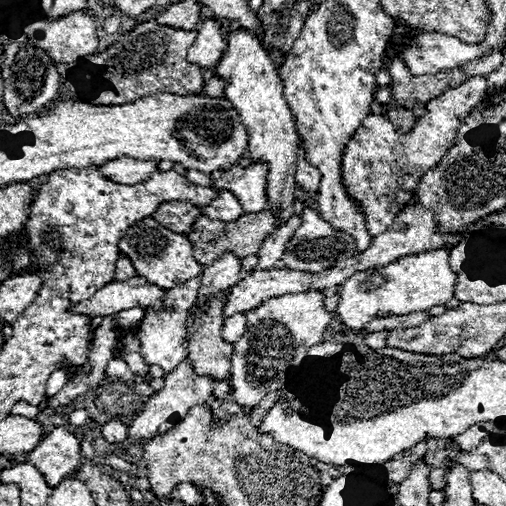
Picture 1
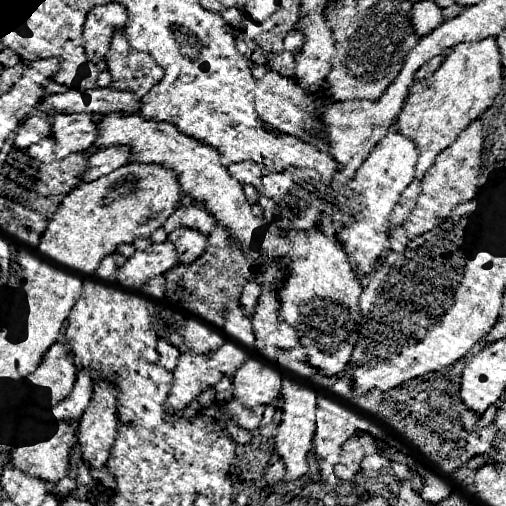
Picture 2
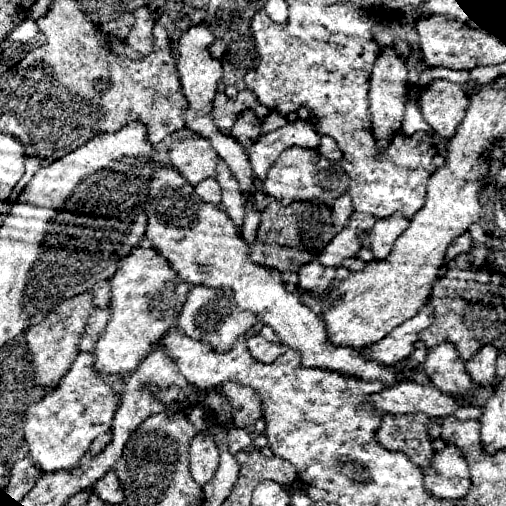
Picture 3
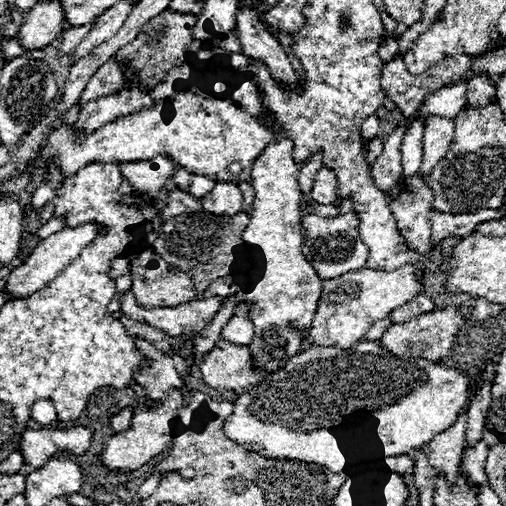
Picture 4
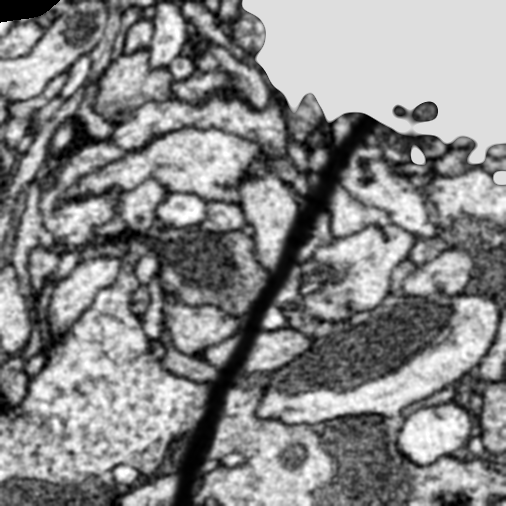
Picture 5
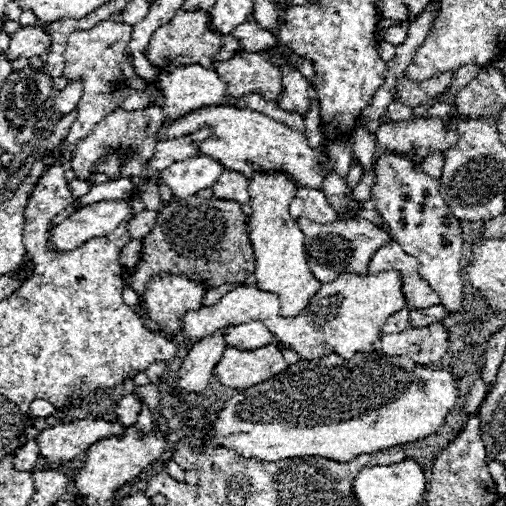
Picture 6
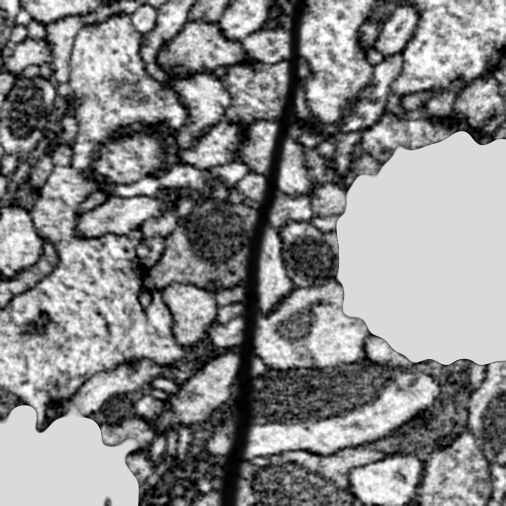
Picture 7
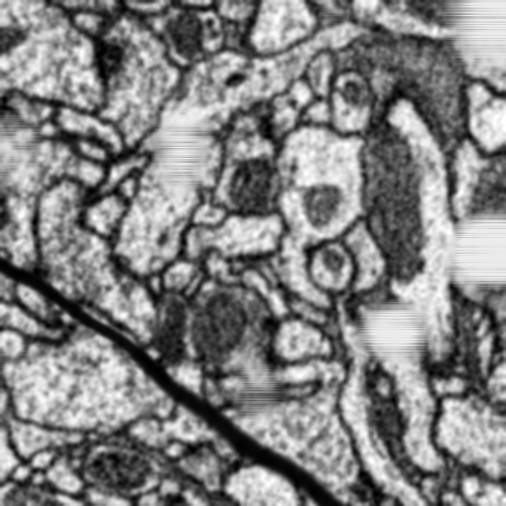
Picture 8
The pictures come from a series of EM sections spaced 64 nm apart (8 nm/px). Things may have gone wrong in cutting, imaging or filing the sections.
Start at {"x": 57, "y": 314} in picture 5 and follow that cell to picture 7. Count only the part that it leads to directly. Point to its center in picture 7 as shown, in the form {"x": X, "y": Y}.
{"x": 122, "y": 214}

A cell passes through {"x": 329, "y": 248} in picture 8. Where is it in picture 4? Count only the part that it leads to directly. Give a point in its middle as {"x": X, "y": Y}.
{"x": 239, "y": 331}

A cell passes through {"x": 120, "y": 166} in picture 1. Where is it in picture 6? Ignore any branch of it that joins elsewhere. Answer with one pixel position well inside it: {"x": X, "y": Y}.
{"x": 182, "y": 148}

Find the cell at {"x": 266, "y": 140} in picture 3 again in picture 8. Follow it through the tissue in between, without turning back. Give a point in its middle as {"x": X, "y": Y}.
{"x": 321, "y": 193}

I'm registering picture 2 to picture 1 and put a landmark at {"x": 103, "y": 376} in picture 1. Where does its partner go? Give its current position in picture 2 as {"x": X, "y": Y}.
{"x": 231, "y": 457}

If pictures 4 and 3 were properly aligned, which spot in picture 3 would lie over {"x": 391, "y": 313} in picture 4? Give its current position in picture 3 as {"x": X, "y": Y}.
{"x": 106, "y": 318}

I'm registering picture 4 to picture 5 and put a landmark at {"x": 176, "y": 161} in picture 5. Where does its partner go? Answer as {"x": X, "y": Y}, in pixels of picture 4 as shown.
{"x": 202, "y": 136}

